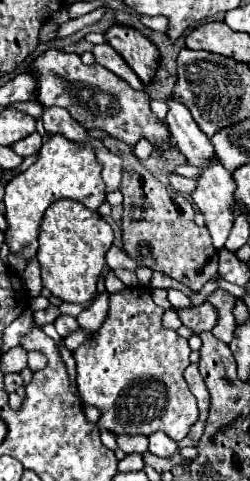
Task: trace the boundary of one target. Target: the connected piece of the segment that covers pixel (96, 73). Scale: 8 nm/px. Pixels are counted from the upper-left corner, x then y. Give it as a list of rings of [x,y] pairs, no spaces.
[[[57,49],[45,51],[33,61],[31,71],[37,77],[37,99],[45,107],[63,107],[69,115],[85,129],[101,129],[115,139],[135,145],[139,139],[149,139],[157,149],[165,151],[171,147],[169,127],[157,119],[149,109],[149,95],[135,91],[117,75],[111,75],[105,67],[83,65],[79,55],[63,53]]]

